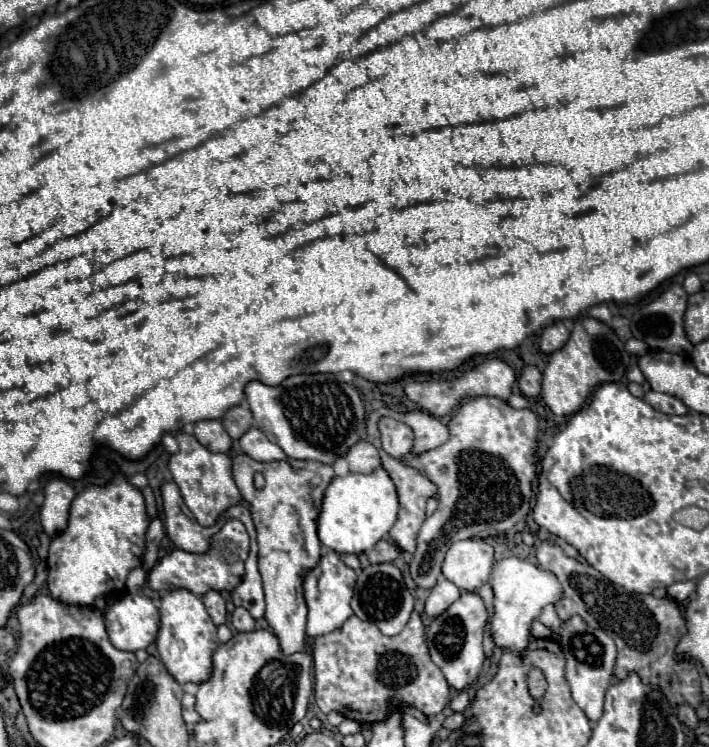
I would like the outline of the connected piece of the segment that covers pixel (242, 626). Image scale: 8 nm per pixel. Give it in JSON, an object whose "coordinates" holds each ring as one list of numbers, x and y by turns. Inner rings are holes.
{"coordinates":[[236,607,236,611,232,613,232,625,236,627,236,631,248,633,254,629,254,619,248,615,248,611,244,611,244,607]]}

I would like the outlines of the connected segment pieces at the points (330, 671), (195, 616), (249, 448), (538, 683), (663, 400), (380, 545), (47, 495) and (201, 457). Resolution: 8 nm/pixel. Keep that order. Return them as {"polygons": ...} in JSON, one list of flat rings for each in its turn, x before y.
{"polygons":[[[412,613,408,625,402,633,396,637,380,635,378,627,370,621,362,621,356,615,352,615,340,629,320,635,314,639,312,655,316,655,314,663,314,699,322,713,338,711,344,717,364,725,364,723,376,723,384,721,388,713,392,713,398,703,410,703,416,709,420,709,426,717,442,713,442,709,450,701,450,687,442,675,442,671,428,659,428,647,424,639,424,625,418,613]],[[186,589,170,591,162,597,160,605,160,631,156,639,160,661,166,671,180,683,204,683,212,675,212,655,220,641,216,637,216,625,212,623,200,597]],[[252,427,250,431,246,431,240,437,240,447,242,447,242,451,248,457,252,457,254,461,260,461,260,463,286,459,284,451,280,451,280,447,276,443,270,443,266,439,266,435,260,429,256,429,256,427]],[[532,667,528,671,528,691,530,691,530,695,534,699,542,699,544,693,546,693,546,687,548,687,548,683,546,683,546,677,542,675,542,671]],[[650,391,650,393,646,393,644,401,648,405,652,405,656,411,662,411,666,415,686,415,686,413,690,413,690,409,678,397,672,397,672,395,666,395,666,393]],[[378,541,376,547,368,553,368,561,370,563,388,563,388,561,394,561,398,557,398,547,392,545,390,541]],[[54,477,48,481,44,489,44,505,40,509,42,529,48,537,62,533,64,527,68,525,68,511,74,497,76,497,74,489,64,479]],[[178,433,176,439,180,445,180,451,172,455,168,463,172,479,180,487,182,499,188,505,188,509,194,513,196,521,204,527,212,527,226,509,242,501,242,495,232,479,232,459,226,453,208,451,192,435]]]}

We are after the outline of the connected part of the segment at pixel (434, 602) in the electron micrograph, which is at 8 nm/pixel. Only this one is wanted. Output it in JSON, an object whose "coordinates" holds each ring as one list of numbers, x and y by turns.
{"coordinates":[[440,579,432,589,430,589,430,595,424,603,424,611,428,617,438,617,442,615,454,601,458,601,460,597,460,589,450,583,448,579]]}

